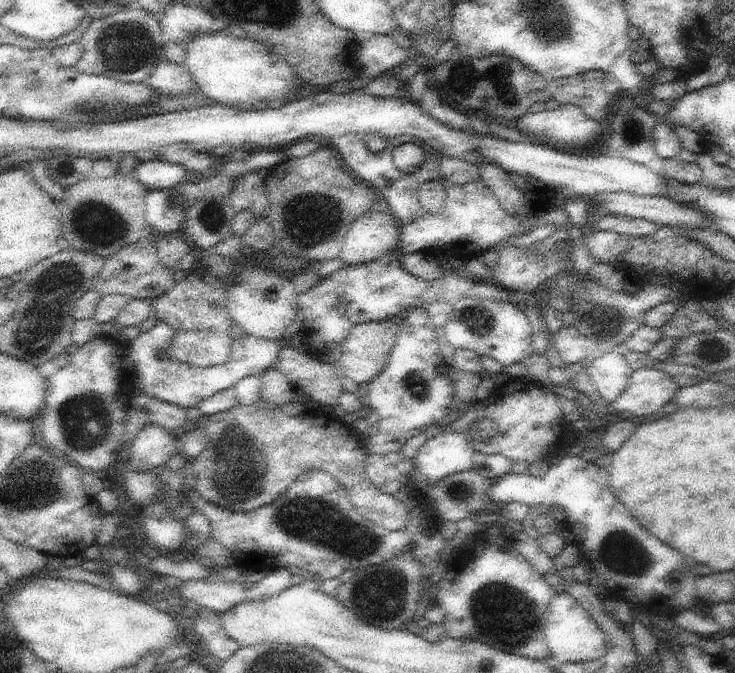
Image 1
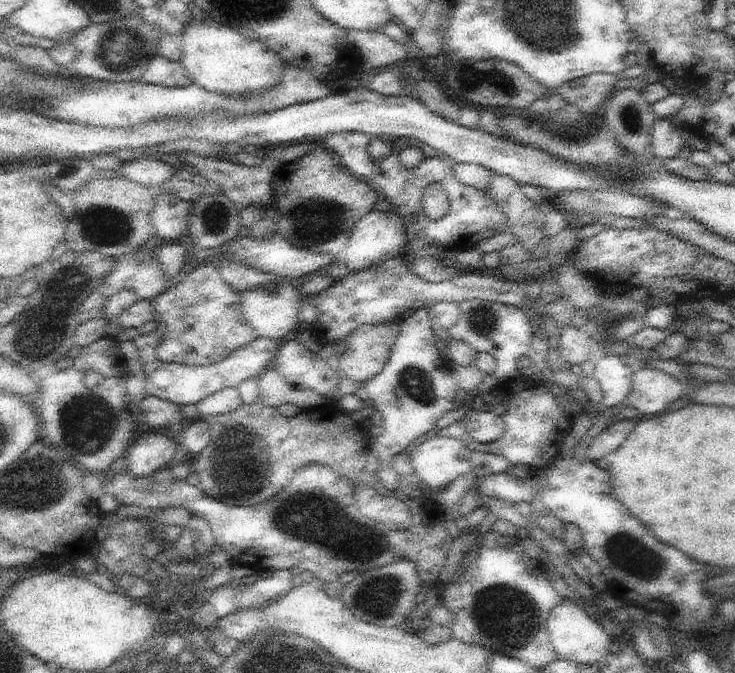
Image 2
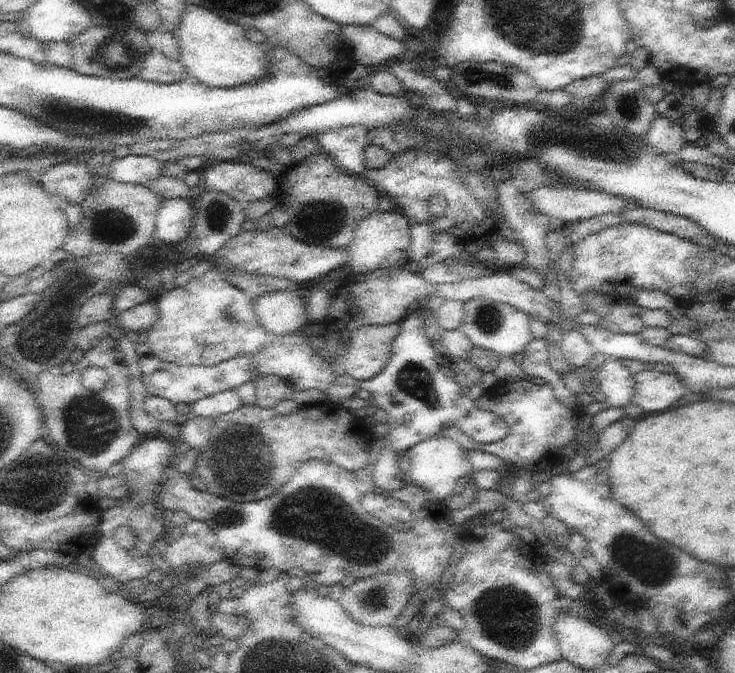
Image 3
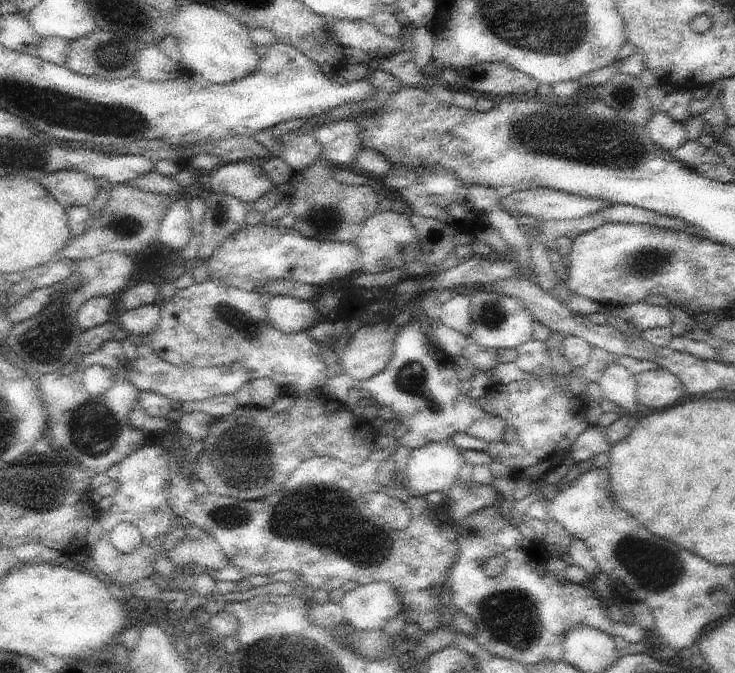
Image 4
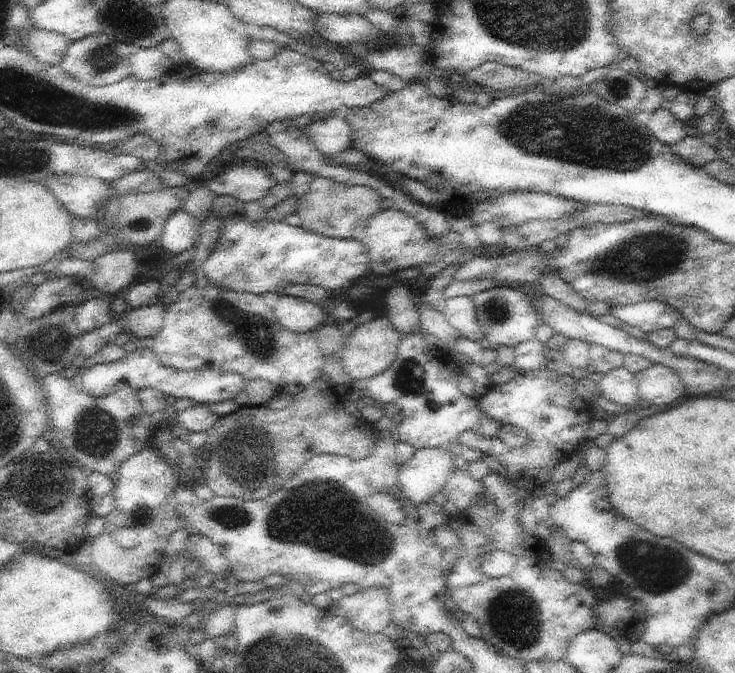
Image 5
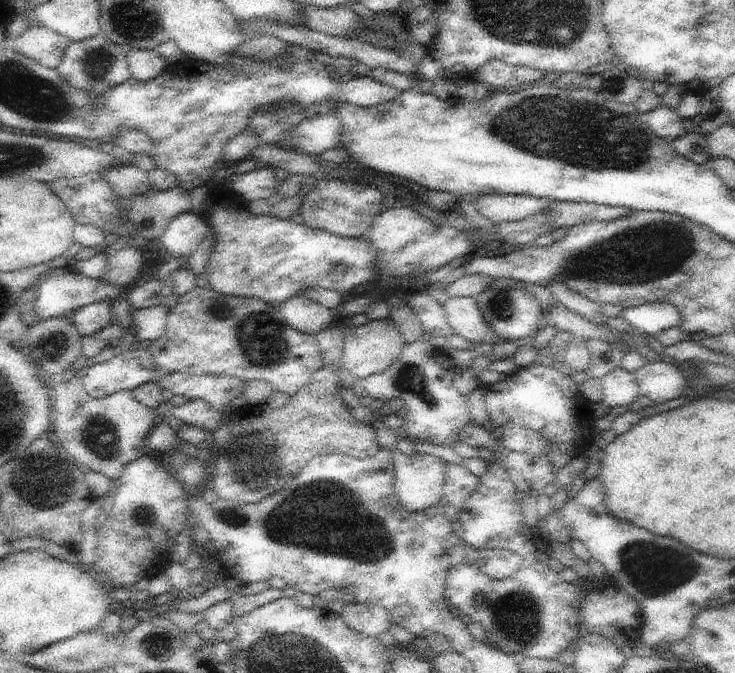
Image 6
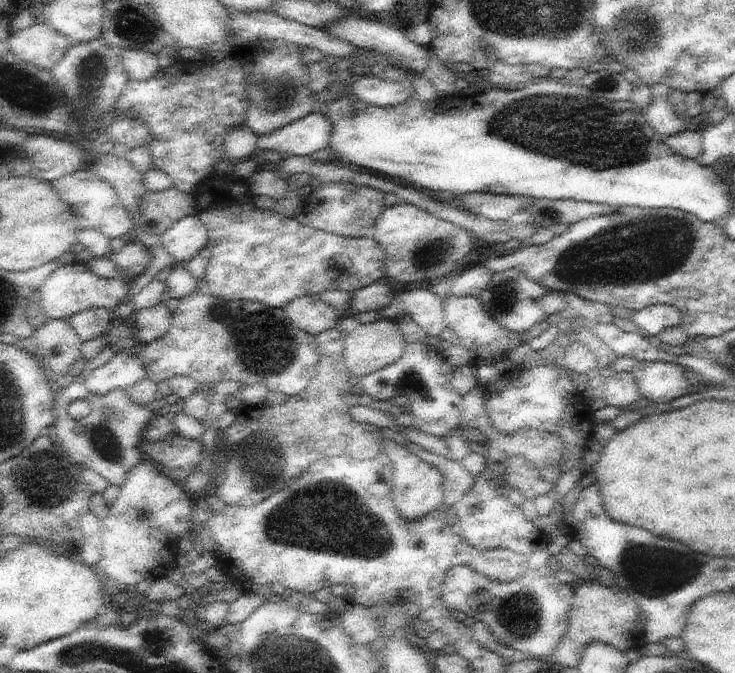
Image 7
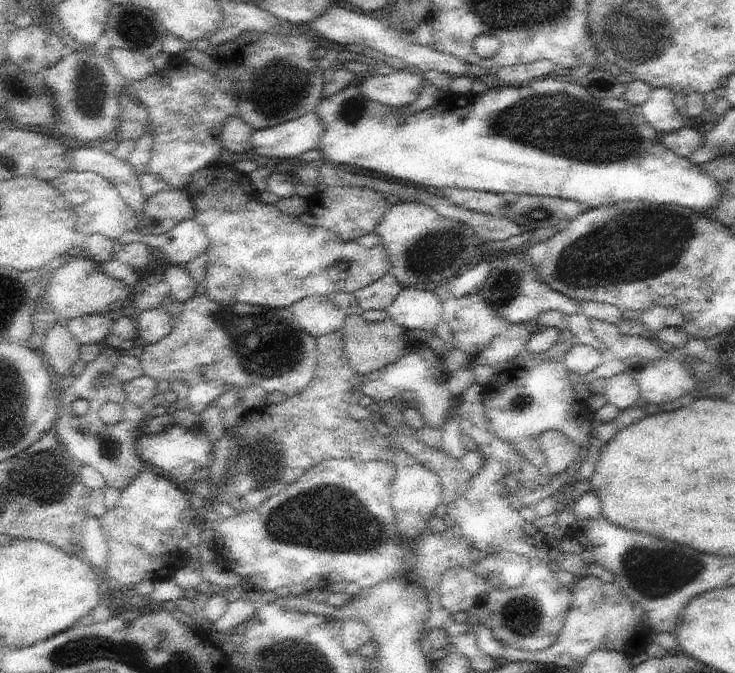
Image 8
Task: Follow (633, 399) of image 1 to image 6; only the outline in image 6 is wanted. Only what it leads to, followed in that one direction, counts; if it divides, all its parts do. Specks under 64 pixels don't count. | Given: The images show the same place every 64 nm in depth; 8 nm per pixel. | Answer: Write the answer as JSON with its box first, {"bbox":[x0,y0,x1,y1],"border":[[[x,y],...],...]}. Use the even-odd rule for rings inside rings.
{"bbox":[633,362,688,404],"border":[[[650,362],[633,373],[639,394],[656,404],[676,400],[684,394],[688,382],[675,362]]]}

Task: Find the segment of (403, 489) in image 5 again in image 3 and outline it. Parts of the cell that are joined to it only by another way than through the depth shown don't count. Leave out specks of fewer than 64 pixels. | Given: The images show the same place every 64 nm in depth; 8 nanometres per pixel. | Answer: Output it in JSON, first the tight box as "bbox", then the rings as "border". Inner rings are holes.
{"bbox":[406,436,471,502],"border":[[[438,436],[426,439],[408,450],[406,456],[410,468],[406,473],[406,480],[422,487],[423,490],[434,492],[440,500],[446,502],[454,494],[455,486],[460,477],[468,474],[471,462],[465,451],[455,440],[450,437]]]}

